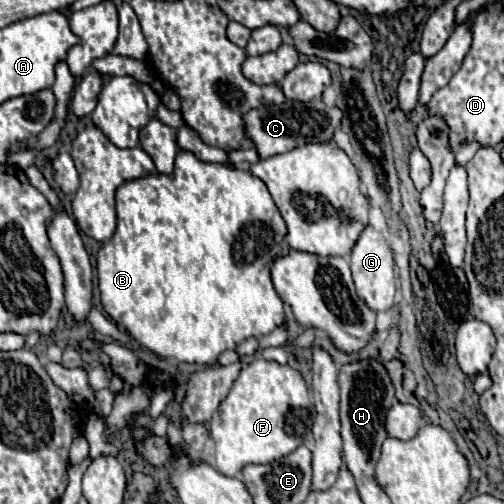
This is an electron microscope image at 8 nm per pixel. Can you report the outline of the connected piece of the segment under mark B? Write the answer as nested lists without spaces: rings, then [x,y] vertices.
[[[181,150],[175,158],[175,170],[167,174],[149,174],[137,180],[129,180],[117,188],[117,228],[115,234],[103,242],[103,246],[97,252],[97,280],[99,280],[99,292],[101,292],[101,306],[107,312],[107,316],[115,324],[123,324],[127,332],[147,350],[157,354],[159,358],[173,358],[177,362],[185,364],[203,364],[211,366],[215,364],[217,356],[225,350],[233,350],[239,342],[243,342],[249,336],[263,336],[269,334],[275,326],[285,322],[283,314],[283,302],[279,300],[273,284],[269,266],[275,256],[285,256],[289,252],[289,244],[285,242],[285,224],[275,208],[275,202],[271,200],[271,194],[267,192],[267,186],[251,176],[243,168],[229,168],[223,164],[207,164],[197,160],[191,152]]]

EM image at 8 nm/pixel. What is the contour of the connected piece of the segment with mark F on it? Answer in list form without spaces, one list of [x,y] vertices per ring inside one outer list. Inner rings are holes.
[[[253,360],[233,382],[227,398],[219,404],[209,434],[215,442],[215,466],[225,476],[237,476],[247,464],[271,464],[281,456],[291,454],[307,440],[313,424],[313,402],[301,374],[275,360]],[[291,390],[291,416],[289,416]]]

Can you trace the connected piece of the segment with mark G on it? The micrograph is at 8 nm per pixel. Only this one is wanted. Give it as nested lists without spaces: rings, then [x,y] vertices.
[[[365,226],[365,230],[359,234],[349,254],[349,266],[357,288],[357,296],[375,312],[389,310],[395,298],[395,272],[393,272],[395,262],[393,262],[393,252],[379,230],[375,230],[373,226]]]

